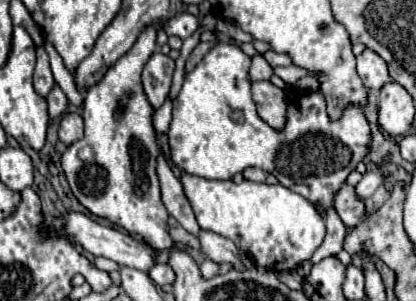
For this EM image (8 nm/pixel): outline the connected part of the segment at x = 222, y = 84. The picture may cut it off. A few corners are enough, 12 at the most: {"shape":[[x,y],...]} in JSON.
{"shape":[[217,42],[173,100],[177,168],[249,166],[325,214],[371,150],[367,116],[329,120],[289,88],[287,124],[257,116],[251,58]]}

